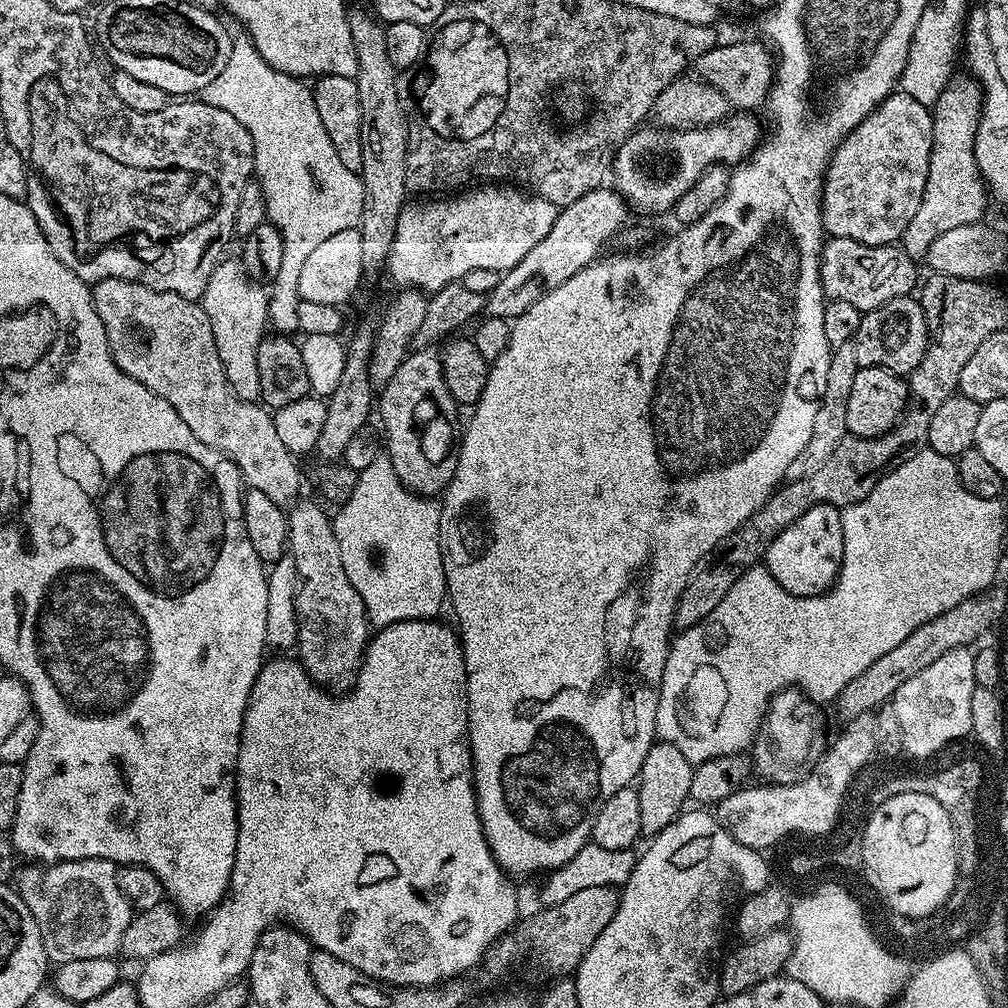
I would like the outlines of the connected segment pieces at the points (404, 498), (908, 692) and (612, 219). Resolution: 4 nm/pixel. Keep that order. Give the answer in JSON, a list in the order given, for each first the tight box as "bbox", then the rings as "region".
[{"bbox":[332,454,448,630],"region":[[[379,454],[371,462],[370,466],[361,470],[357,478],[357,485],[354,486],[353,492],[349,494],[349,500],[339,505],[337,516],[332,520],[332,529],[336,531],[338,538],[338,546],[342,550],[342,566],[346,570],[346,578],[350,578],[350,582],[354,586],[354,590],[358,590],[358,594],[364,603],[364,609],[368,615],[368,623],[373,629],[379,630],[397,624],[398,622],[406,622],[407,620],[430,620],[439,617],[441,614],[440,607],[446,604],[448,587],[446,586],[446,574],[444,573],[444,559],[442,558],[442,550],[440,549],[440,505],[435,499],[418,496],[415,492],[402,486],[402,482],[398,478],[398,474],[394,474],[394,466],[390,462],[387,454]]]},{"bbox":[890,647,975,756],"region":[[[971,647],[955,648],[942,654],[942,658],[930,662],[926,670],[902,682],[890,703],[902,730],[904,752],[912,756],[932,756],[947,744],[955,745],[973,731],[970,698],[974,698],[975,689],[974,652]]]},{"bbox":[486,186,630,321],"region":[[[594,186],[586,194],[582,194],[578,202],[570,202],[557,211],[550,234],[546,234],[546,238],[542,238],[542,242],[538,242],[538,246],[534,246],[534,250],[530,250],[530,254],[526,254],[526,258],[518,262],[518,266],[509,268],[501,275],[498,286],[494,286],[486,300],[488,316],[515,321],[516,317],[526,314],[526,310],[530,310],[530,306],[534,306],[538,298],[562,286],[562,282],[570,282],[574,274],[593,263],[601,255],[599,252],[611,236],[621,235],[622,229],[629,223],[627,220],[630,208],[619,192],[608,188]]]}]

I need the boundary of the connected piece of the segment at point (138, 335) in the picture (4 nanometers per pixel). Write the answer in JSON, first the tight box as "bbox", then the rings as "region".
{"bbox":[92,278,301,506],"region":[[[106,278],[92,288],[92,305],[98,310],[98,318],[102,318],[102,326],[106,326],[106,338],[117,366],[130,374],[134,382],[142,382],[146,390],[170,402],[178,418],[182,418],[182,422],[194,430],[194,438],[206,442],[206,446],[234,461],[248,488],[262,490],[270,502],[281,506],[291,505],[301,495],[297,457],[288,452],[286,446],[282,446],[282,438],[278,438],[278,430],[274,430],[272,412],[259,403],[240,400],[228,385],[222,358],[218,358],[218,346],[214,346],[210,318],[197,301],[187,300],[178,294],[159,292],[129,280]]]}

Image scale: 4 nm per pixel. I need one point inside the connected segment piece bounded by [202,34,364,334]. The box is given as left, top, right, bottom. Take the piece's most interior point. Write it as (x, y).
(308, 194)

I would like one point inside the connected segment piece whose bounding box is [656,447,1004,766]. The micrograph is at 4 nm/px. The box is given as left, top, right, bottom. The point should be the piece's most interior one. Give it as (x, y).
(919, 544)

